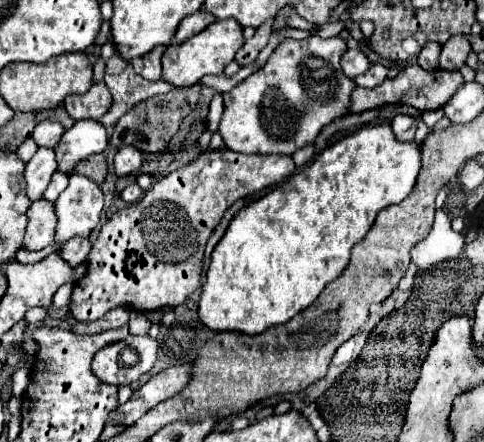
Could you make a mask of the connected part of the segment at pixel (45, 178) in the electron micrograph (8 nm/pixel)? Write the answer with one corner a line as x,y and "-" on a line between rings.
39,147
33,159
27,163
25,169
25,181
27,181
27,195
31,201
37,201
43,197
43,191
49,185
51,175
57,169
55,151
49,147

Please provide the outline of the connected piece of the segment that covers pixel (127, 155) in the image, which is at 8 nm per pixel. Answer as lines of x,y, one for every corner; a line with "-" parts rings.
123,145
115,155
115,173
119,177
131,175
141,167
141,163
143,163
143,153
133,145

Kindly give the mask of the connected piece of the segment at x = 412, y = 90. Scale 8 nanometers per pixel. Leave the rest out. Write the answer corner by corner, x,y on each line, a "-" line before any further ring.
407,63
395,79
385,79
381,85
373,87
373,89
365,89
365,87
357,85
351,93
349,113
363,113
363,111
369,111
375,107
397,105
397,103
411,105
411,107
417,107
421,111
441,109
463,83
465,81
463,81
463,75
459,71
447,71
447,69
427,71
427,69
421,69
417,63

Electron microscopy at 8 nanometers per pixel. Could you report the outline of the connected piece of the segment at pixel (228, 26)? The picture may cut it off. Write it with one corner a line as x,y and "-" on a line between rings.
221,19
213,25
205,27
201,33
193,35
185,43
169,45
163,55
163,79
173,83
175,87
191,87
203,75
219,75
223,73
225,65
235,59
235,53
243,45
243,27
237,25
233,19

